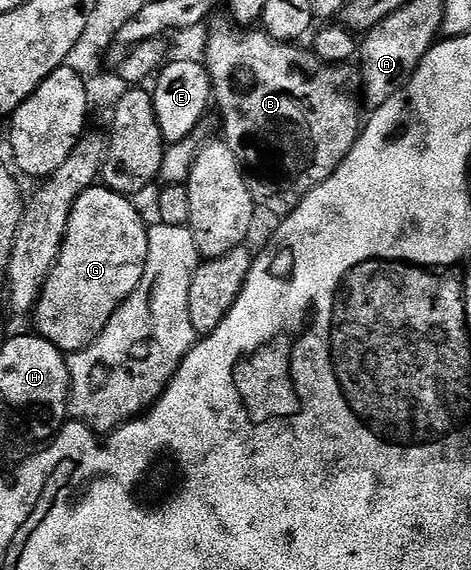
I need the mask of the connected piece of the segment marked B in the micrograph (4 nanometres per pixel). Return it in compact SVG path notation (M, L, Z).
M212 18L209 23L211 32L207 35L205 66L211 74L214 106L219 106L219 115L223 118L222 142L226 143L233 157L237 157L255 206L286 217L314 187L321 185L338 169L359 140L361 87L357 82L356 68L342 63L326 63L306 46L278 43L262 29L240 29L226 18L217 18Z

